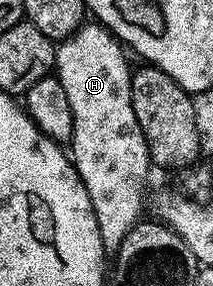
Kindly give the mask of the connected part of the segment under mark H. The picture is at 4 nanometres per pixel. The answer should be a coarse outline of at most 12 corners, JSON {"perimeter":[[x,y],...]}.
{"perimeter":[[119,38],[58,42],[69,156],[103,248],[144,216],[153,169]]}

